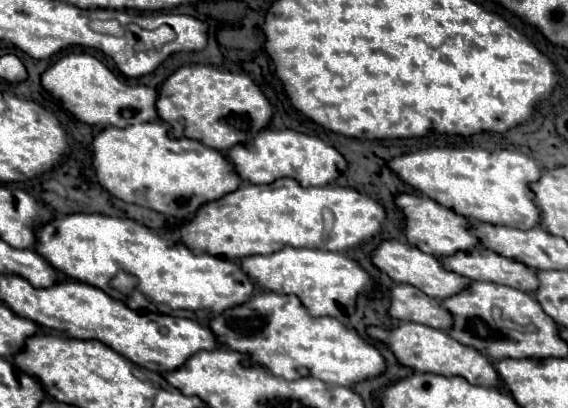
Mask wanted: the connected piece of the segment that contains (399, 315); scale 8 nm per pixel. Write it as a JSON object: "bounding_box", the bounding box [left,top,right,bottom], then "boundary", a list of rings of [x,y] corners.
{"bounding_box":[387,285,451,329],"boundary":[[[395,285],[389,289],[387,313],[399,321],[413,321],[435,329],[449,329],[451,315],[437,299],[427,297],[411,285]]]}

